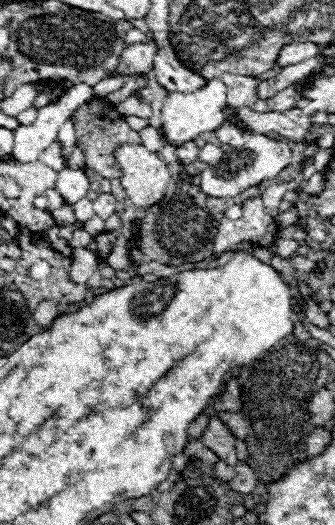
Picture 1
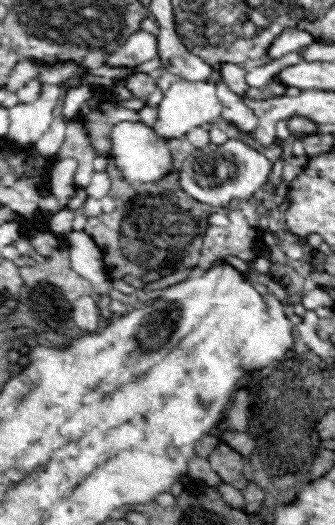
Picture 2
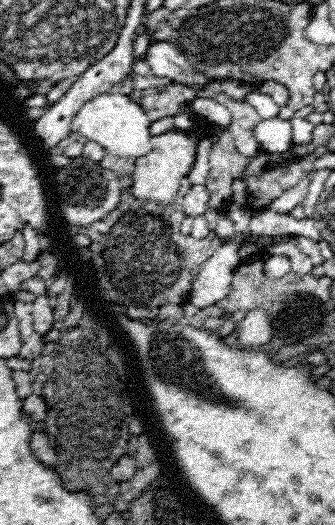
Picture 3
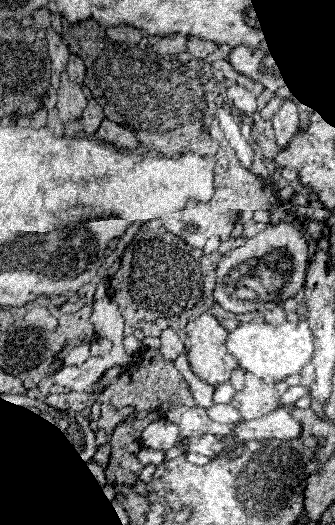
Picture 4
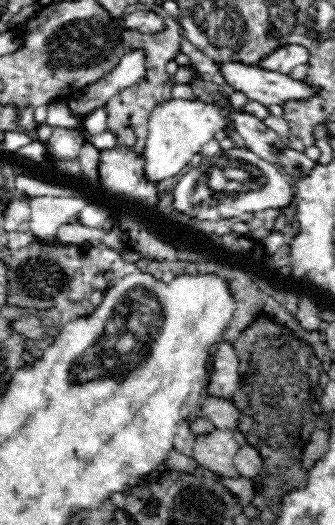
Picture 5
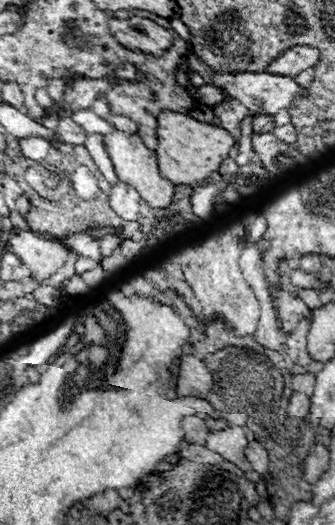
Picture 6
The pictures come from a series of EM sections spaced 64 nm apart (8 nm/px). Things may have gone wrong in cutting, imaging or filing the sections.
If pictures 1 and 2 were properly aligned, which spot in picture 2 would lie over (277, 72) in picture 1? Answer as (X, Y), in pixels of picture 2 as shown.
(272, 59)

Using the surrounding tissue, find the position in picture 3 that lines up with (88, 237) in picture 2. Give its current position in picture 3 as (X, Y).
(208, 258)

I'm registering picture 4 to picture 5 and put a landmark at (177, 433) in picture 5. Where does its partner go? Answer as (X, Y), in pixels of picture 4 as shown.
(56, 135)

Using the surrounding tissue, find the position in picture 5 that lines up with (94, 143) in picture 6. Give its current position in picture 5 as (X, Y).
(83, 158)

